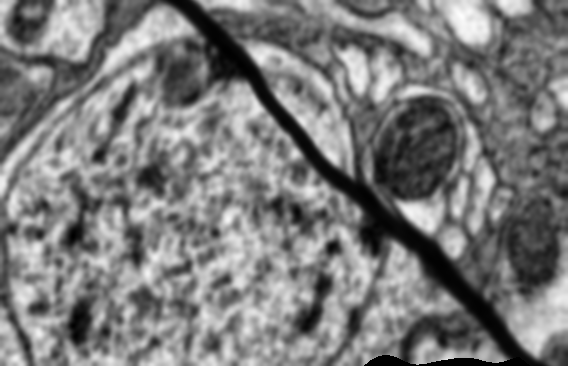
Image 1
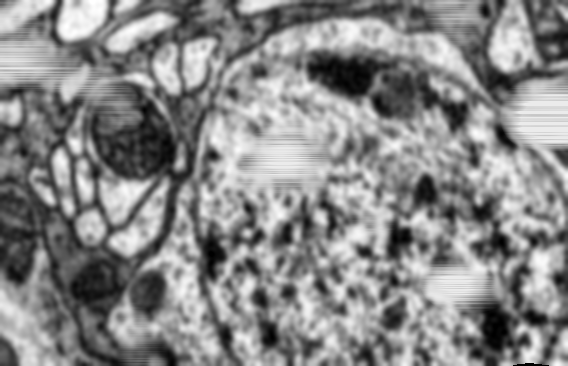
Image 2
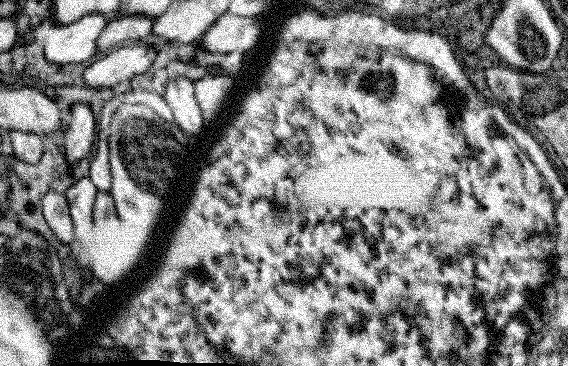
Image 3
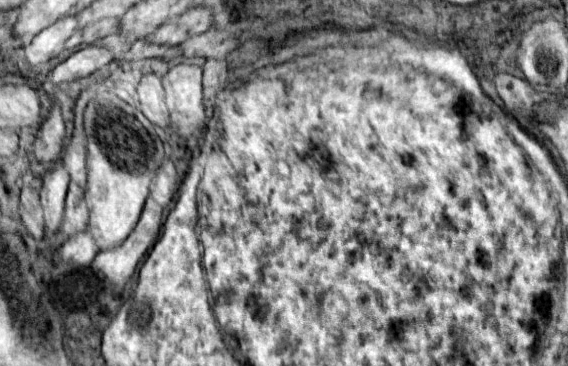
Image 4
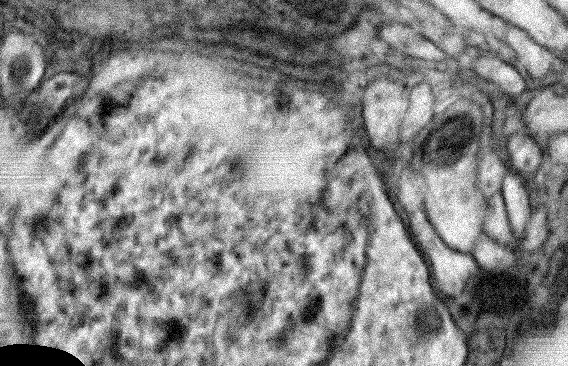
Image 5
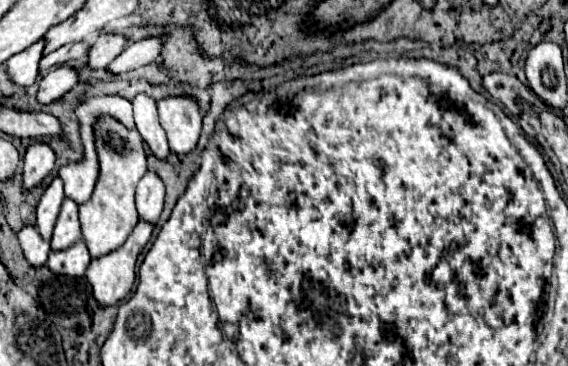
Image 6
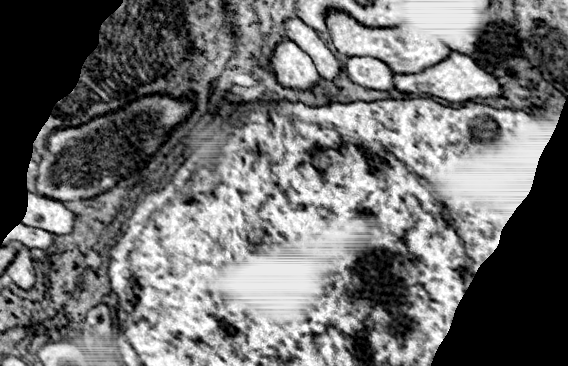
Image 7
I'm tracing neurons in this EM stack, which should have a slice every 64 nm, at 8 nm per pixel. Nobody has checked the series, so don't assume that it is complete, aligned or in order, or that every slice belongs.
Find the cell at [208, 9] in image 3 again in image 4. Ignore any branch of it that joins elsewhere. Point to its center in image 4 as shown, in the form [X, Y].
[143, 19]

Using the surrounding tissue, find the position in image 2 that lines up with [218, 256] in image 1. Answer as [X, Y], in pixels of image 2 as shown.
[364, 272]

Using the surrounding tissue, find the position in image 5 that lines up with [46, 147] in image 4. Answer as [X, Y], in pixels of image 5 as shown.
[521, 147]

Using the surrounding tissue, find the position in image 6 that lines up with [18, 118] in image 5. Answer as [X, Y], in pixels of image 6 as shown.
[549, 118]

